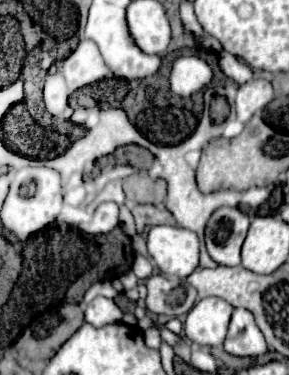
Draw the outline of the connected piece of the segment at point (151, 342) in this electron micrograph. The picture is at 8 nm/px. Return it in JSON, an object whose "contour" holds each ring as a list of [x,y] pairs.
{"contour":[[[152,327],[152,328],[147,329],[146,331],[142,333],[143,338],[144,338],[145,344],[148,347],[159,350],[161,342],[162,342],[160,332],[158,329],[155,329],[155,327]]]}

